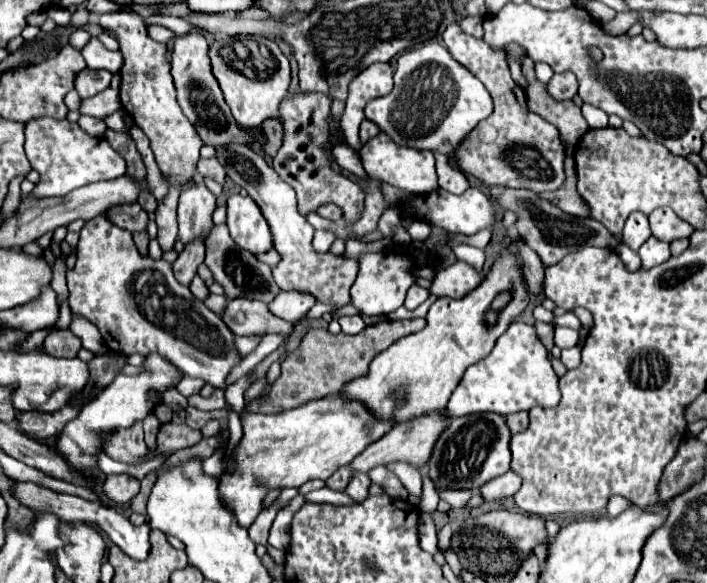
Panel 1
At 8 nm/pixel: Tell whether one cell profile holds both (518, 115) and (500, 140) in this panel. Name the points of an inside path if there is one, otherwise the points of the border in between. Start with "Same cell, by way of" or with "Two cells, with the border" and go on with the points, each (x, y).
Same cell, by way of (500, 137)

